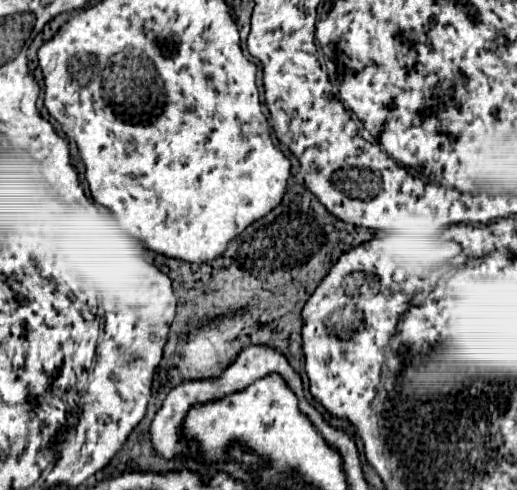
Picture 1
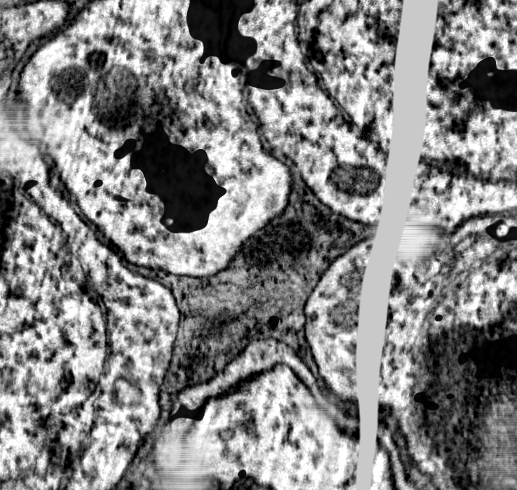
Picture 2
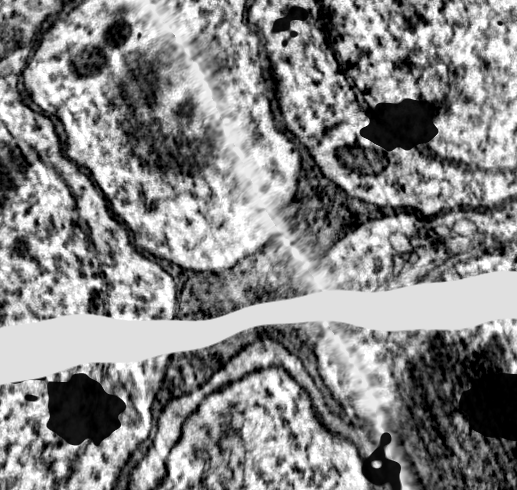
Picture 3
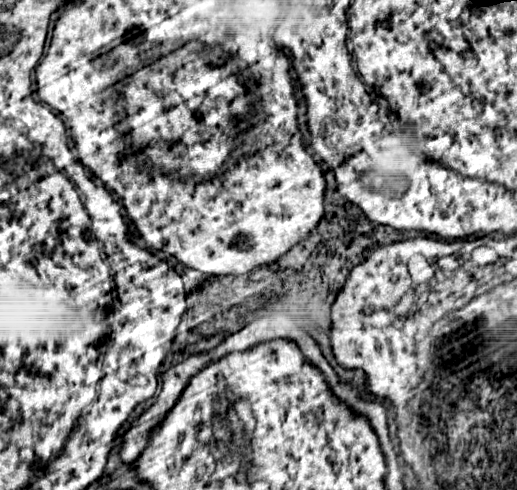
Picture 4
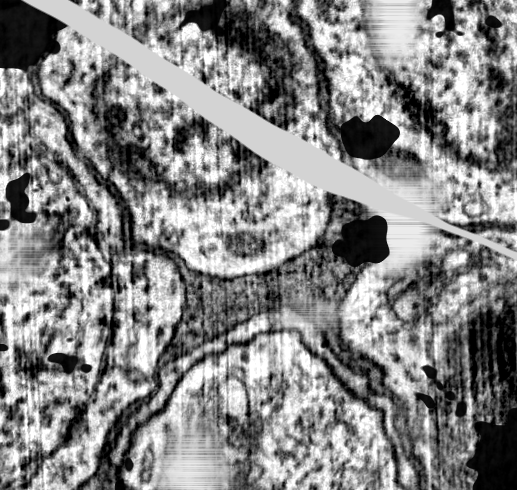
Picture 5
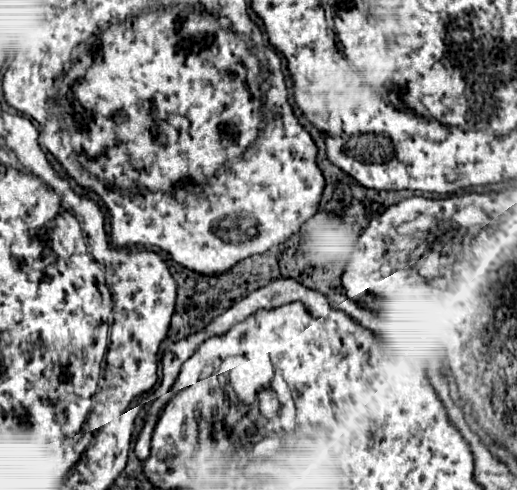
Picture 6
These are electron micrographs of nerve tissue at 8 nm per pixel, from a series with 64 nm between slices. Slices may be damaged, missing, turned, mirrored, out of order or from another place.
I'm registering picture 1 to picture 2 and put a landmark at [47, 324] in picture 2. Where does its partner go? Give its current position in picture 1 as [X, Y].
[44, 302]

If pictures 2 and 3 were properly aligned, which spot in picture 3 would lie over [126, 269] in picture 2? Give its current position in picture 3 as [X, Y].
[130, 247]

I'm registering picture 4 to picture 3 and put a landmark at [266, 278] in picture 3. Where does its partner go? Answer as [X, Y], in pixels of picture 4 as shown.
[275, 282]

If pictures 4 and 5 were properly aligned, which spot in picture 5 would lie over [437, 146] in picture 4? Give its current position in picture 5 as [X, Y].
[446, 133]

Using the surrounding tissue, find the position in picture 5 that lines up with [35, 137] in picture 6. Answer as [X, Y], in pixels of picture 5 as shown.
[62, 127]

